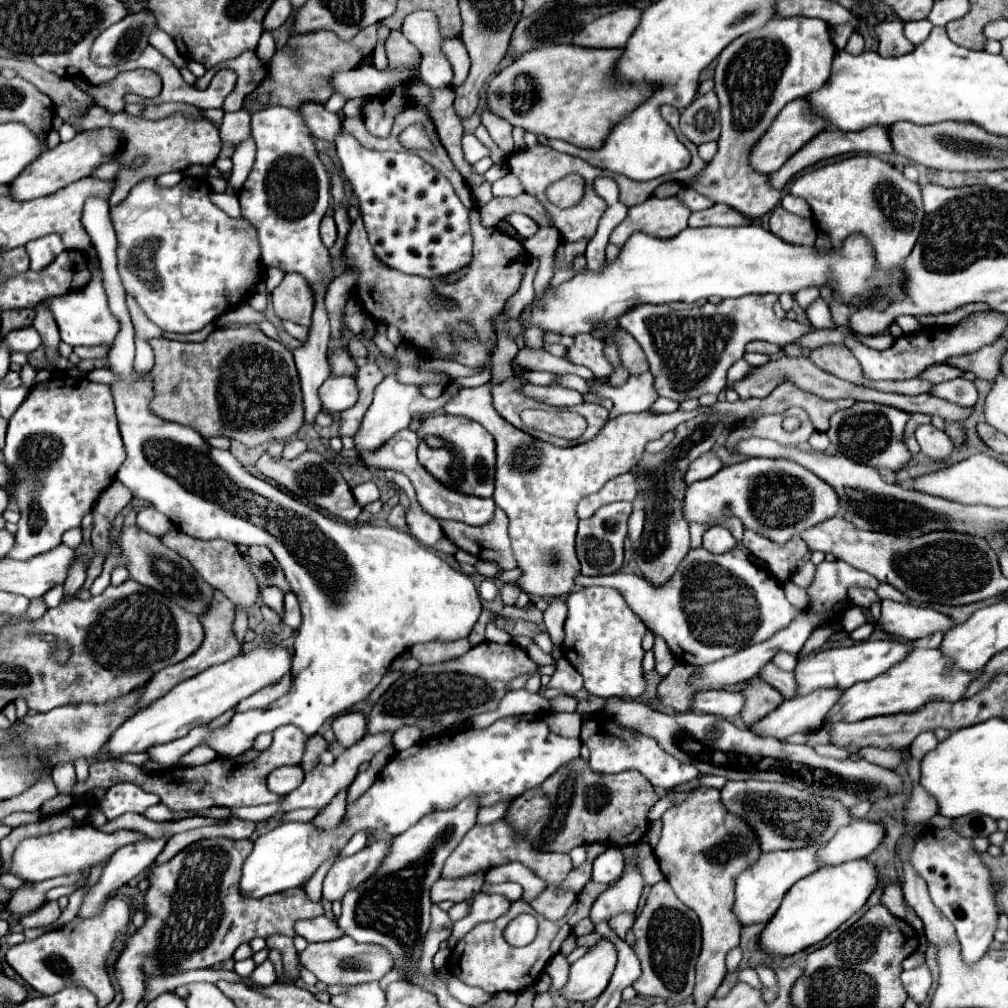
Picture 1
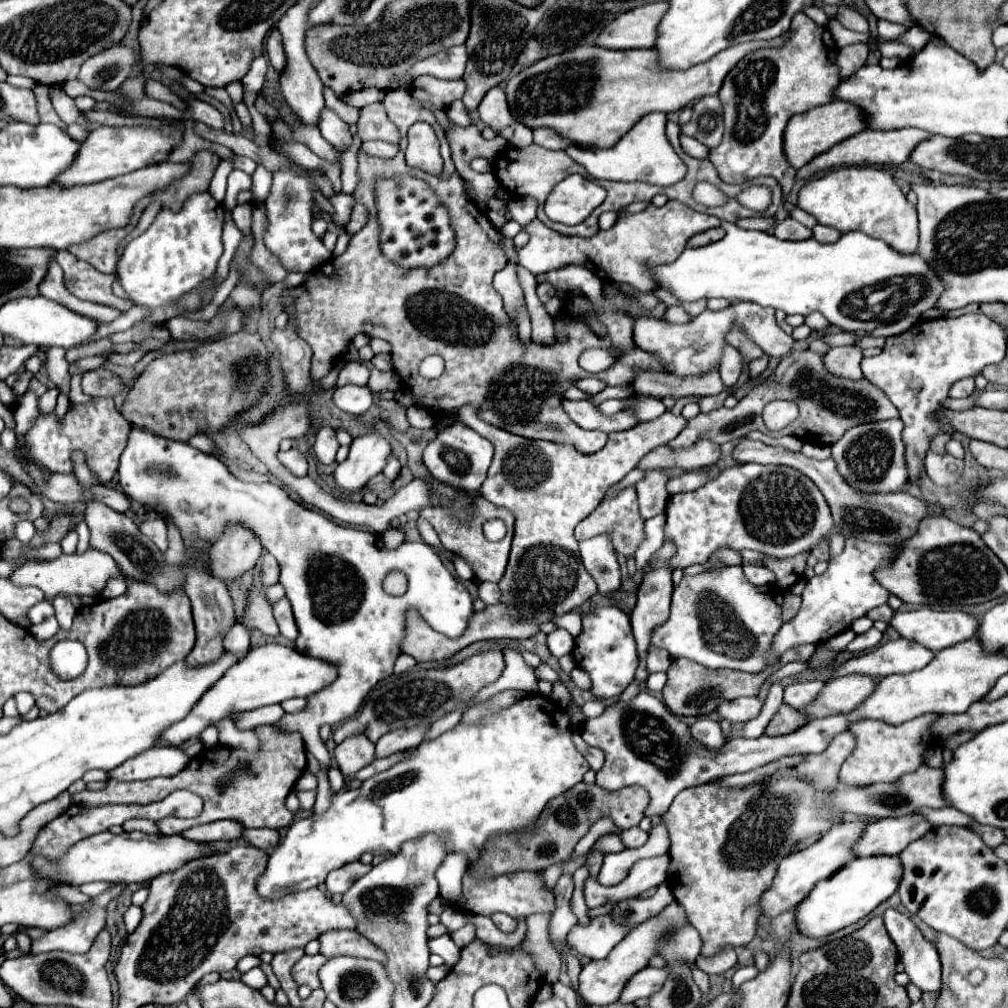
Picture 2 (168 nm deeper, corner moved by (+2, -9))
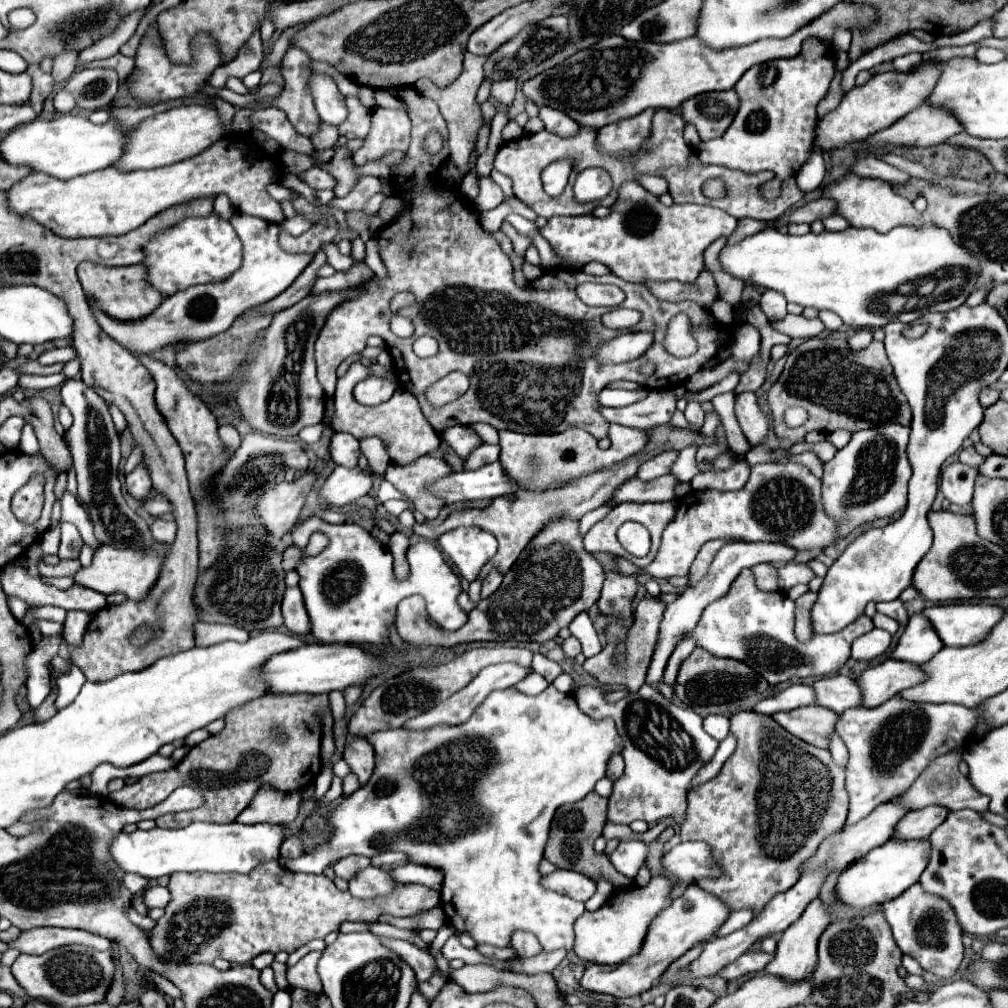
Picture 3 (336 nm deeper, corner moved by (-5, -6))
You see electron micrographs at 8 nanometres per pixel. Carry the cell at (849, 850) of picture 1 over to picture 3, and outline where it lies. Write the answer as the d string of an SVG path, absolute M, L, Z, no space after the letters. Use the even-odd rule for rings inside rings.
M930 806L930 808L922 808L922 810L912 810L908 812L894 828L892 838L894 840L920 840L920 838L928 838L930 832L942 824L942 820L946 820L948 812L946 808L938 808L938 806Z

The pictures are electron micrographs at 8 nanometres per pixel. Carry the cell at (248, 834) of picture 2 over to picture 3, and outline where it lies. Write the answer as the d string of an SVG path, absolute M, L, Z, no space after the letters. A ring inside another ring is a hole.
M288 836L284 842L282 842L282 856L300 856L304 850L300 846L300 840L294 838L294 836Z

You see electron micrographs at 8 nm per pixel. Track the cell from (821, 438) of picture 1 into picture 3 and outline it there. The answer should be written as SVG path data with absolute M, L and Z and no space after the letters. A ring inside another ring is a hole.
M827 440L816 443L816 444L799 444L798 445L799 454L809 450L818 456L818 458L823 462L826 463L830 461L836 454L837 449Z

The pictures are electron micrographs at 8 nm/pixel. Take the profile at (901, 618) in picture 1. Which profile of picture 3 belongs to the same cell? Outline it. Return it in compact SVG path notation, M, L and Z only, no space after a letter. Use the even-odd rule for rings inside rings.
M944 604L944 606L926 608L922 614L934 626L944 646L970 646L988 636L990 628L998 624L998 620L1004 616L1004 608L990 604Z

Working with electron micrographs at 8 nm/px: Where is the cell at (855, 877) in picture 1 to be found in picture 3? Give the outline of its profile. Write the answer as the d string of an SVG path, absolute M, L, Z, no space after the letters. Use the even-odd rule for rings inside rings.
M888 840L886 844L874 848L864 858L854 862L850 868L846 868L836 882L834 894L838 902L858 910L882 904L886 900L900 896L904 890L916 884L928 864L928 858L930 858L930 844L926 844L926 840L906 840L906 842Z

